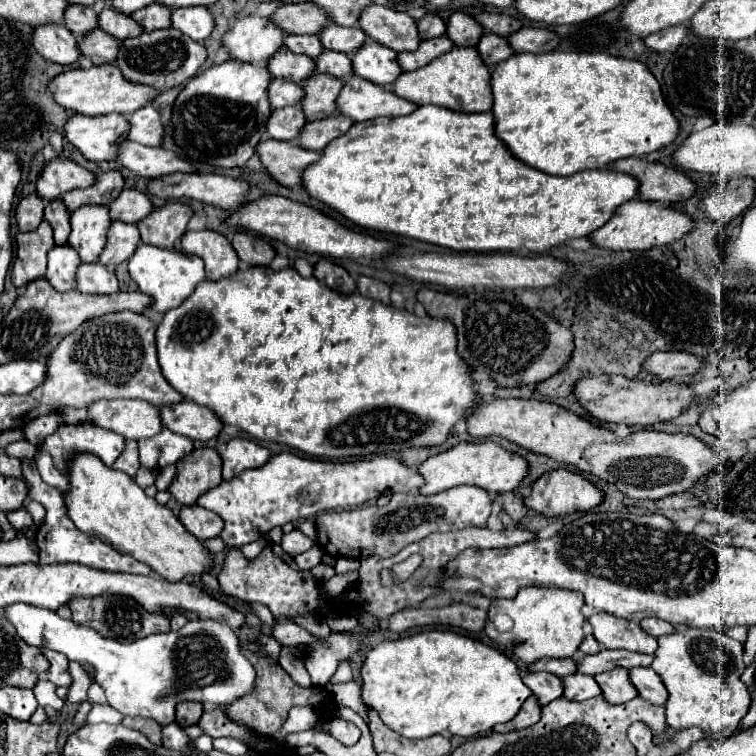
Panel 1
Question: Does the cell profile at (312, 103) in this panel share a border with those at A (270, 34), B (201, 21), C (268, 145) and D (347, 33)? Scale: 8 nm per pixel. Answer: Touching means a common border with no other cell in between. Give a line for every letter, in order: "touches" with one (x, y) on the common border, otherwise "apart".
A: apart
B: apart
C: apart
D: apart

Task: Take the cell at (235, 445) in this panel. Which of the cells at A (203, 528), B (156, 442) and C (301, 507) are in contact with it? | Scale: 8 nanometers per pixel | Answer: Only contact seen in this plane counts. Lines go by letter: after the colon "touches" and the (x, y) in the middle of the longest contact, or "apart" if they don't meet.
A: apart
B: apart
C: touches (248, 469)

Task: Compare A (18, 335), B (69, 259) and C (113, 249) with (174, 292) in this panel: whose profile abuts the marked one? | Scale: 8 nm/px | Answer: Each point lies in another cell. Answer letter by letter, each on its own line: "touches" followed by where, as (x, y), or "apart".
A: touches (145, 294)
B: apart
C: touches (134, 252)

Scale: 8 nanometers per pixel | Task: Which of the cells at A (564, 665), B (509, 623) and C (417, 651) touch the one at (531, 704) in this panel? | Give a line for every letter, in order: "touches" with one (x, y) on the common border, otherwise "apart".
A: apart
B: apart
C: touches (514, 716)

